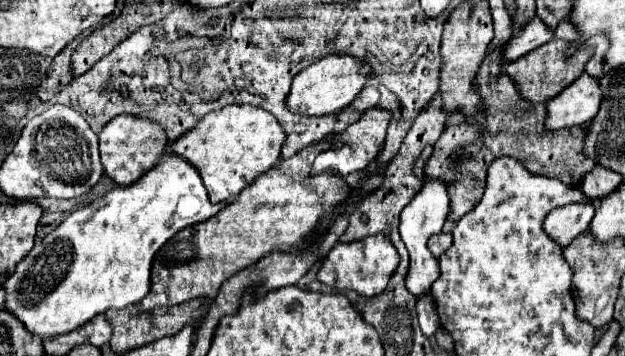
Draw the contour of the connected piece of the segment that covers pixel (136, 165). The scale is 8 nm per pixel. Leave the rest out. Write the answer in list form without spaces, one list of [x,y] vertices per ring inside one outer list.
[[[121,115],[113,117],[113,121],[109,121],[103,127],[103,131],[99,133],[99,145],[101,145],[101,163],[105,167],[107,177],[111,177],[117,185],[127,187],[139,177],[143,177],[149,169],[153,169],[153,165],[157,165],[167,147],[167,137],[165,129],[161,129],[161,125],[157,125],[155,121],[149,121],[147,117]]]

